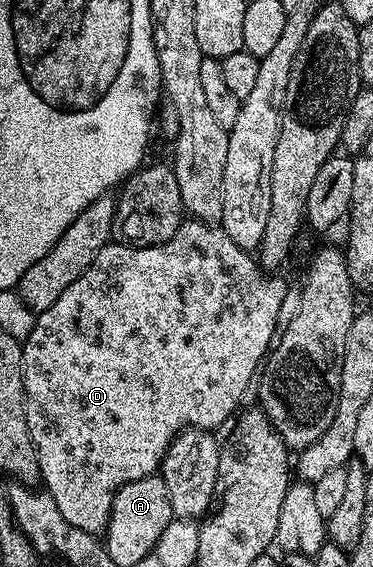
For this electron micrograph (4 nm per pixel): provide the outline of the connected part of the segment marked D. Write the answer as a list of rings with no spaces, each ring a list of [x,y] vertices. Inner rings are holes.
[[[186,220],[167,242],[159,246],[128,246],[111,241],[100,248],[87,270],[65,288],[50,308],[35,317],[32,332],[22,342],[26,423],[38,457],[41,485],[52,496],[52,500],[56,500],[56,508],[60,508],[60,516],[64,516],[68,524],[88,534],[101,535],[110,519],[115,492],[124,484],[132,484],[132,480],[159,473],[162,461],[176,435],[191,428],[214,432],[217,431],[217,426],[225,427],[235,417],[236,411],[243,405],[241,402],[246,389],[249,386],[251,389],[280,330],[278,313],[281,312],[282,301],[286,298],[286,282],[278,277],[282,276],[271,276],[263,270],[247,251],[232,241],[232,236],[228,236],[228,232],[224,232],[221,225]]]

